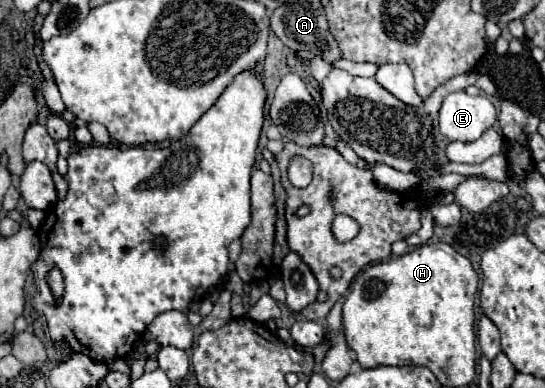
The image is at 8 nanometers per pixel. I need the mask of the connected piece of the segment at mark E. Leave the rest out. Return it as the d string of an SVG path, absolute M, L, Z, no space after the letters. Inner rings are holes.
M451 92L439 110L439 130L449 140L473 142L497 120L495 106L485 96Z

